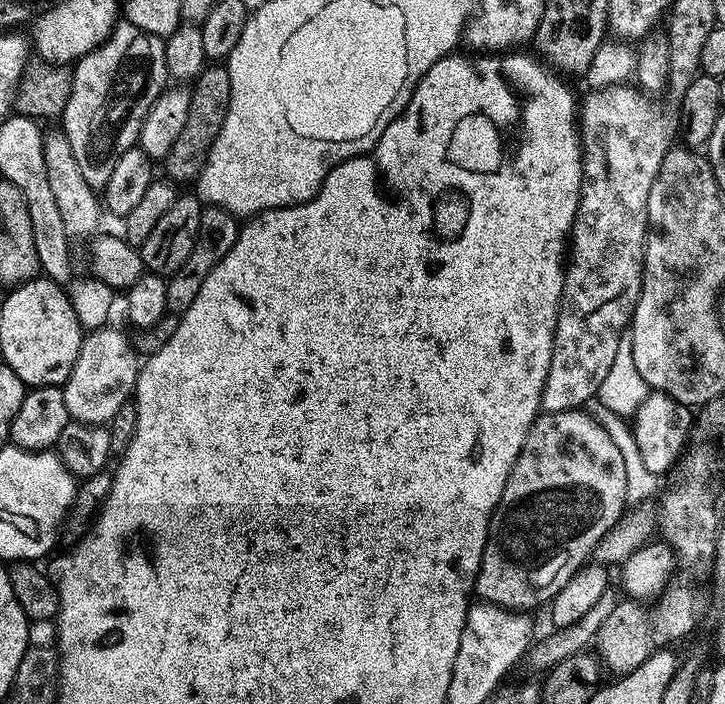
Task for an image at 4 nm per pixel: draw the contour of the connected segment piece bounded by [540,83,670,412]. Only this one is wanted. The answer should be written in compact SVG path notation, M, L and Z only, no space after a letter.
M625 83L597 88L589 91L588 97L582 100L578 108L578 131L580 133L580 143L582 145L582 183L580 185L580 205L578 214L574 218L570 233L570 259L566 264L564 273L564 293L558 305L556 314L556 332L554 342L550 346L548 362L550 372L546 378L546 386L540 392L540 407L546 412L565 412L566 410L583 409L588 398L598 396L602 382L606 379L606 373L610 371L610 366L614 363L614 357L618 355L618 342L626 334L632 319L632 311L636 308L636 303L640 297L640 287L644 277L644 241L648 235L648 203L650 202L650 186L654 186L654 178L662 166L662 158L670 147L668 132L664 129L664 124L660 121L660 116L652 112L648 106L648 99L643 91L635 87L628 88Z

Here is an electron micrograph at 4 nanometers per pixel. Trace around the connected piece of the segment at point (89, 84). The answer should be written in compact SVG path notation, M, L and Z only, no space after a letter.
M121 19L96 49L75 62L70 77L71 88L62 115L62 133L70 142L70 150L74 150L74 158L78 161L78 170L82 170L82 178L86 178L86 182L93 186L103 186L110 182L110 174L114 174L118 158L122 158L126 150L137 147L142 122L150 106L154 106L154 102L169 87L164 40L138 30L138 26L134 26L129 20Z

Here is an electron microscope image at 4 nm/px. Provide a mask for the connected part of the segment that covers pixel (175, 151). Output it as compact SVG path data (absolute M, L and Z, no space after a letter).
M205 67L204 71L196 77L191 85L190 110L186 118L186 126L182 126L182 134L178 134L166 161L169 172L167 175L173 181L188 180L188 182L192 182L200 175L206 158L214 146L214 138L218 138L218 130L222 130L222 122L226 118L226 110L229 106L230 74L227 67Z

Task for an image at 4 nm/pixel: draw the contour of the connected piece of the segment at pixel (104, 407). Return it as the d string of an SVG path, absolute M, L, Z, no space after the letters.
M105 326L89 331L84 338L84 345L78 350L78 362L74 362L74 370L70 370L70 378L64 385L66 410L69 417L81 420L84 424L107 425L122 410L124 404L133 399L136 391L136 380L140 377L141 357L136 357L132 344L113 326Z

